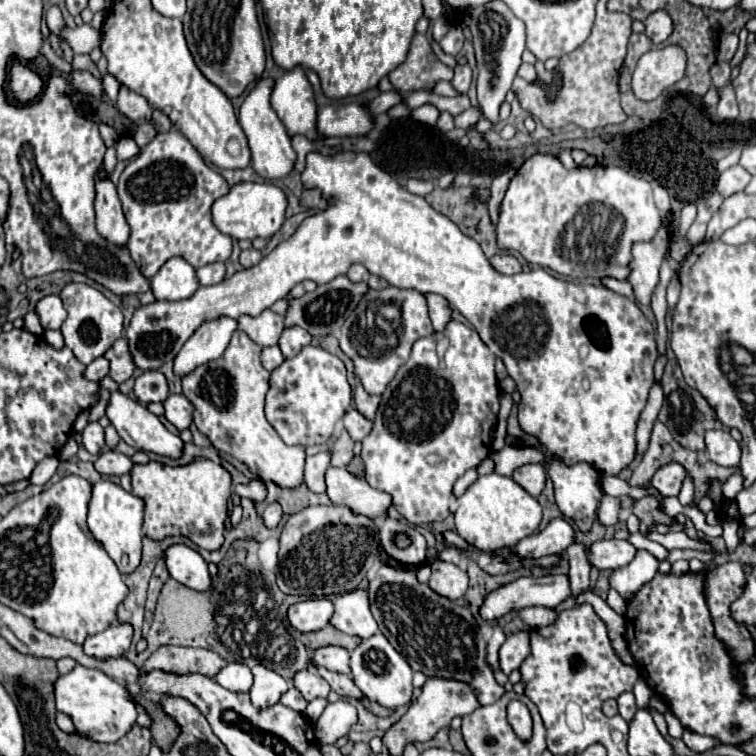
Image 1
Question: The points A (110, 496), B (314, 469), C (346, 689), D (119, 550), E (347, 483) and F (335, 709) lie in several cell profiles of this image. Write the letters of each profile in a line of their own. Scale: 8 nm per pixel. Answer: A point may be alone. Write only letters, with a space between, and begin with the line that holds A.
A D
B
C
E
F

